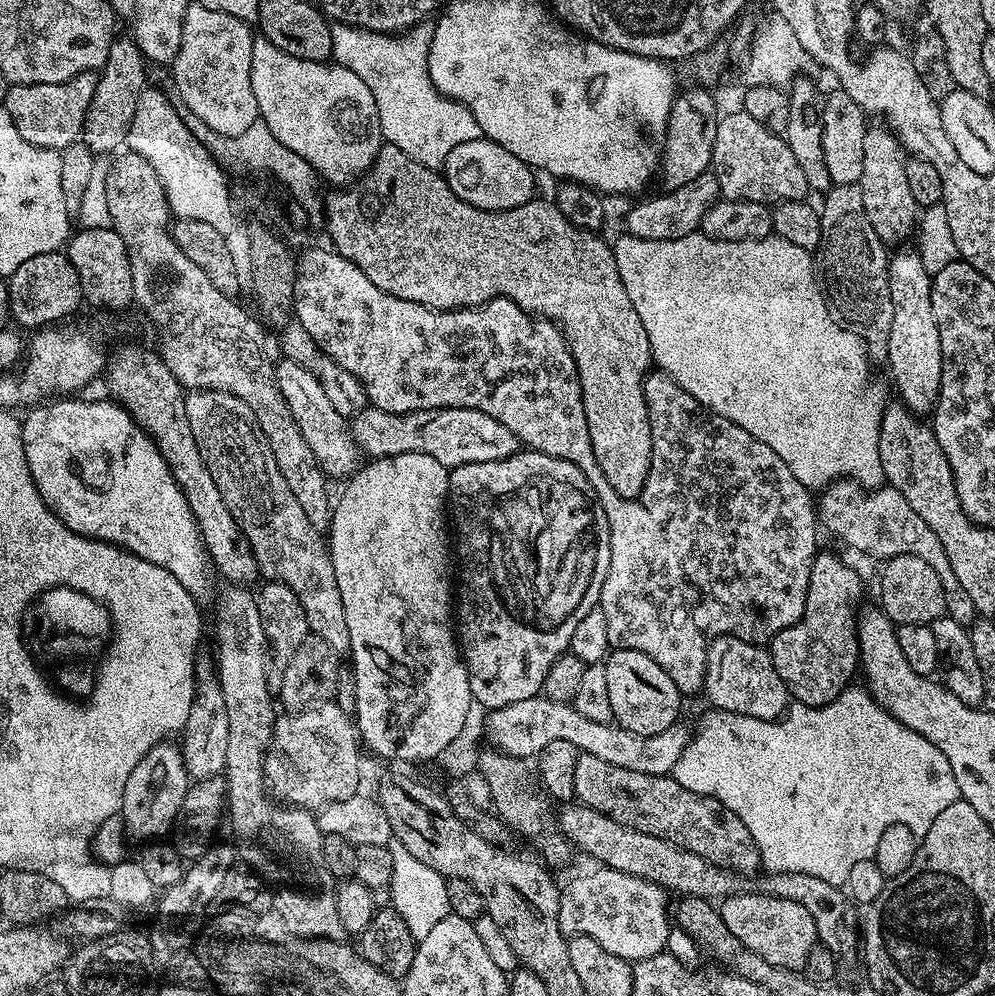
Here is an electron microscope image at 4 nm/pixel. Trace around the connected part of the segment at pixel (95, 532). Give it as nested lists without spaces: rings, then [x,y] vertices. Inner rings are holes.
[[[56,398],[51,402],[41,402],[27,413],[28,417],[23,417],[20,426],[22,446],[38,492],[52,513],[71,532],[89,536],[91,540],[115,544],[117,548],[132,552],[146,562],[154,562],[154,566],[170,570],[170,574],[186,586],[190,595],[204,602],[208,595],[213,595],[214,565],[200,536],[194,514],[162,458],[156,441],[137,426],[136,419],[123,404],[111,398],[92,400],[89,404],[76,399],[80,398]]]

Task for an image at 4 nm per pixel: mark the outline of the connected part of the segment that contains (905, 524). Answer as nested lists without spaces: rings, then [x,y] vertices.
[[[834,480],[818,496],[818,524],[832,536],[837,536],[844,544],[849,544],[856,552],[865,552],[868,556],[880,556],[881,561],[893,560],[902,554],[914,554],[922,558],[922,562],[934,566],[938,578],[942,578],[942,590],[946,594],[948,610],[946,615],[954,618],[954,622],[965,626],[971,625],[978,614],[974,610],[974,602],[970,602],[966,590],[962,590],[958,577],[950,567],[950,558],[946,558],[946,550],[942,550],[942,542],[938,542],[938,534],[922,522],[918,514],[914,514],[910,502],[898,494],[891,486],[881,486],[865,490],[855,480]]]

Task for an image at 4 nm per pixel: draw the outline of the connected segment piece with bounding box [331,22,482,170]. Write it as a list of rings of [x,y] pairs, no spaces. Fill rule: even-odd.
[[[421,22],[414,28],[399,34],[387,32],[371,32],[368,28],[355,28],[353,24],[332,24],[332,55],[335,63],[346,66],[346,70],[354,70],[366,86],[370,86],[370,94],[374,94],[374,102],[378,106],[380,134],[387,143],[398,146],[402,154],[414,158],[427,168],[443,169],[446,158],[454,146],[462,146],[462,142],[474,142],[481,139],[482,133],[478,122],[474,122],[474,114],[466,106],[462,106],[442,93],[432,84],[428,73],[428,51],[432,41],[433,25]]]

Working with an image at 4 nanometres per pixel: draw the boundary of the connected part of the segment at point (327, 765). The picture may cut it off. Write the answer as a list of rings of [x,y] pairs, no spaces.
[[[335,700],[311,704],[309,708],[303,708],[295,714],[280,714],[276,717],[272,745],[264,756],[264,783],[277,801],[298,808],[319,810],[330,802],[342,802],[361,791],[360,752],[362,744],[353,717],[343,712]]]

